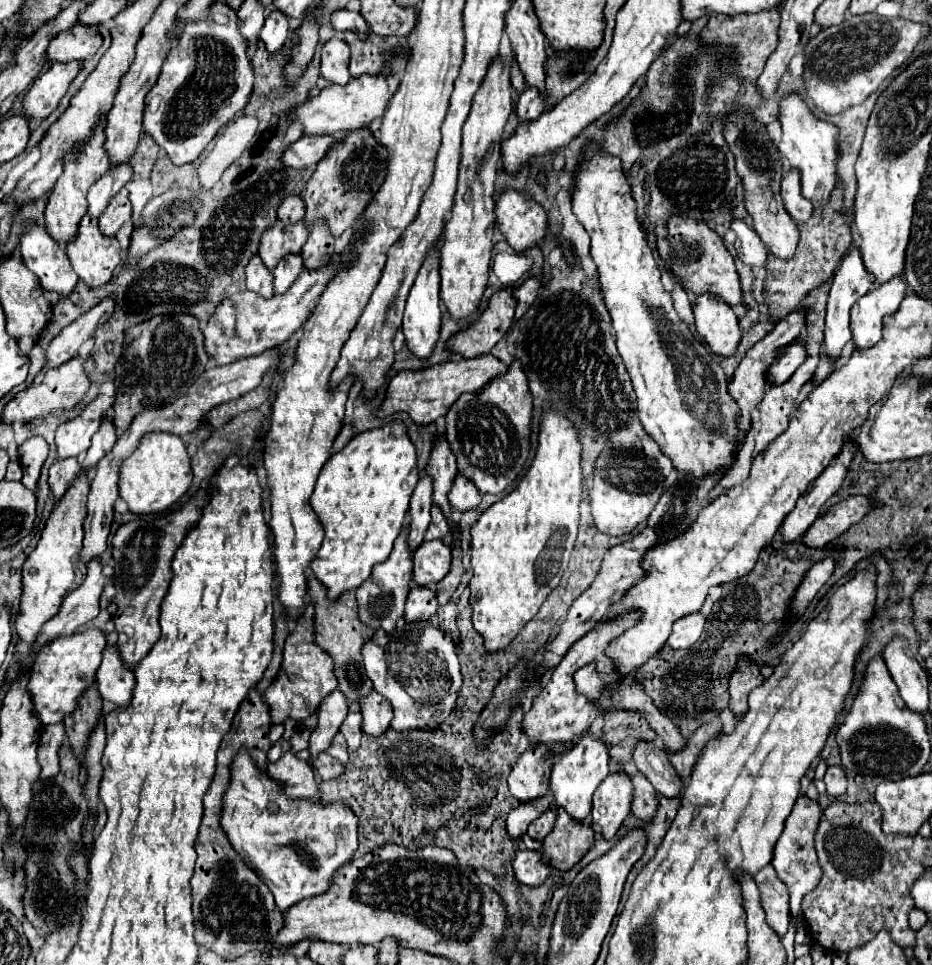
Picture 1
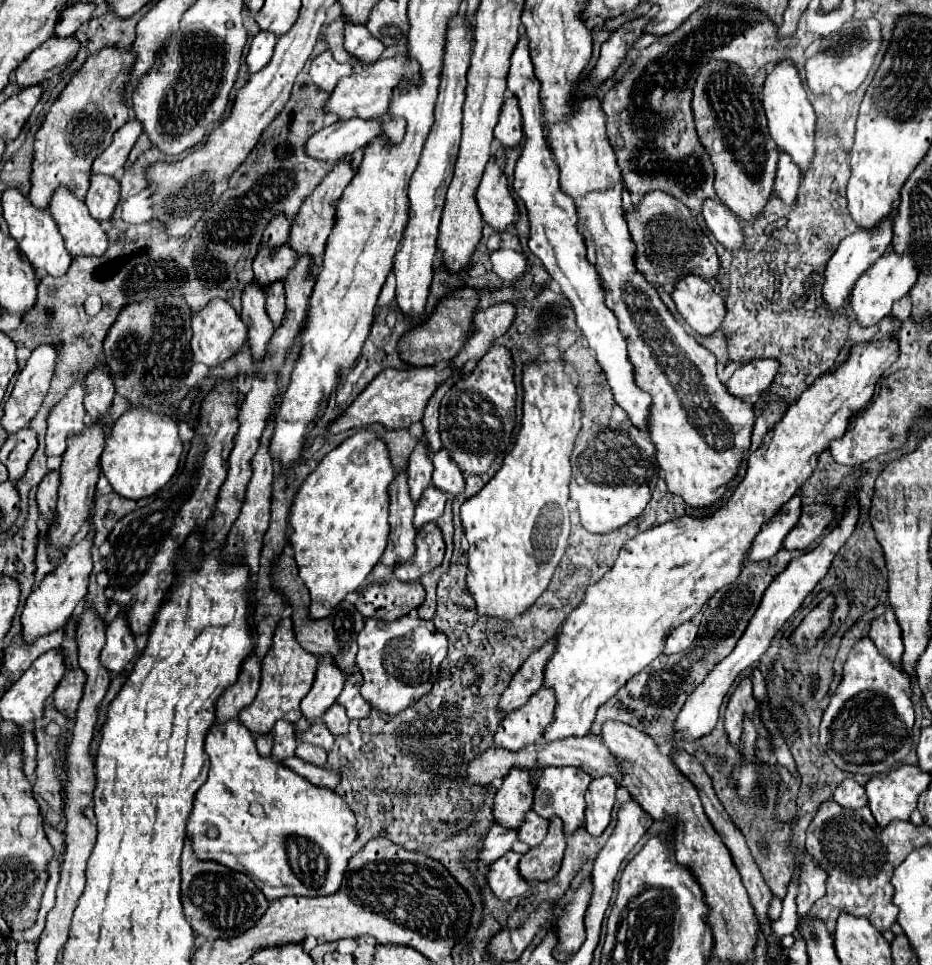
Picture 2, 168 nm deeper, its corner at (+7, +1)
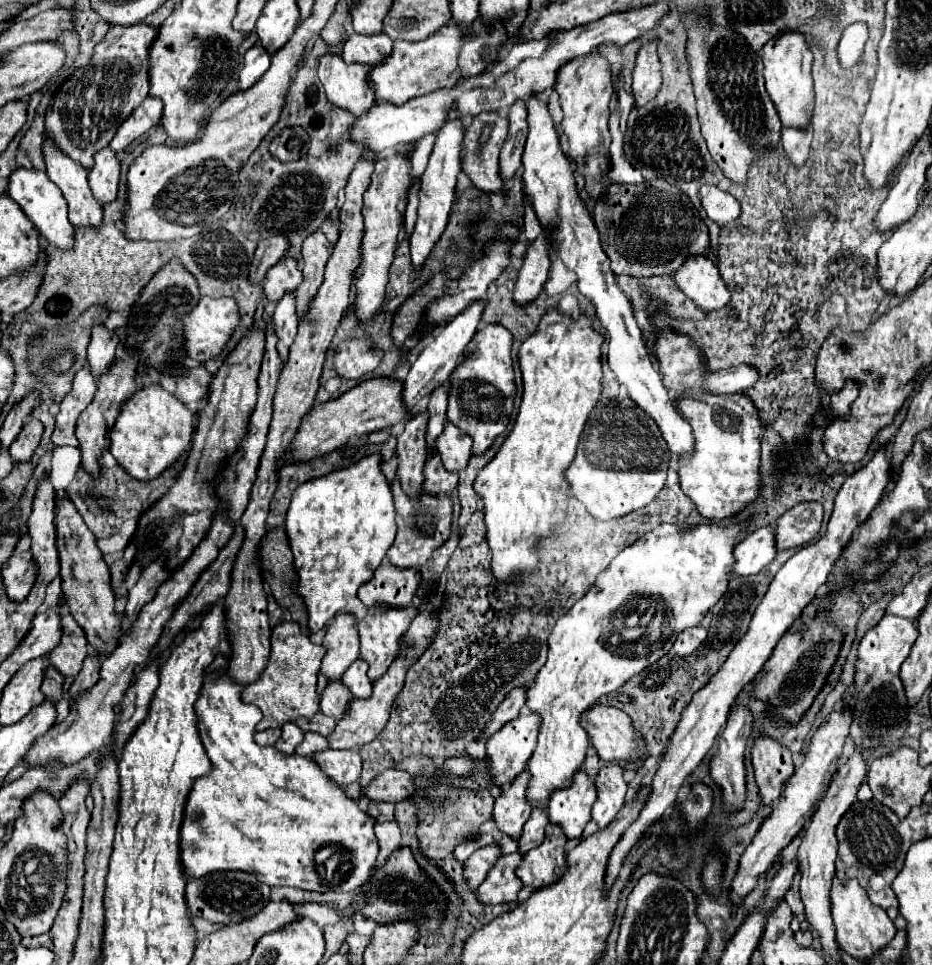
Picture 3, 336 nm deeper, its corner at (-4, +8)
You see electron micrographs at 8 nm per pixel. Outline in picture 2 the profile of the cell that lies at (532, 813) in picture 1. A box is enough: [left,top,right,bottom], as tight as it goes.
[479,822,519,866]

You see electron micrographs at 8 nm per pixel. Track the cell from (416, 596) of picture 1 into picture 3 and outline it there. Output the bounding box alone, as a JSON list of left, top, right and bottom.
[358,563,420,607]

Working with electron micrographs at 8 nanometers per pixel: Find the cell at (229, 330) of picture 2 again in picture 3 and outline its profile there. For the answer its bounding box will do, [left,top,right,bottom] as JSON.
[180,297,238,363]

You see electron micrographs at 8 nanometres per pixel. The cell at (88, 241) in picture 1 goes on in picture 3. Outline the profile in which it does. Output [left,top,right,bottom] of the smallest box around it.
[42,135,102,227]

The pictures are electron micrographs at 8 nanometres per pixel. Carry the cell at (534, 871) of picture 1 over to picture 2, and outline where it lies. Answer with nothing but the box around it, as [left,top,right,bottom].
[487,850,531,900]

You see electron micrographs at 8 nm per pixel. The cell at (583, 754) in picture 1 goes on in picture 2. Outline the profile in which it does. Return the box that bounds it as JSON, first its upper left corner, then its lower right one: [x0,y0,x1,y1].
[533,768,593,834]

